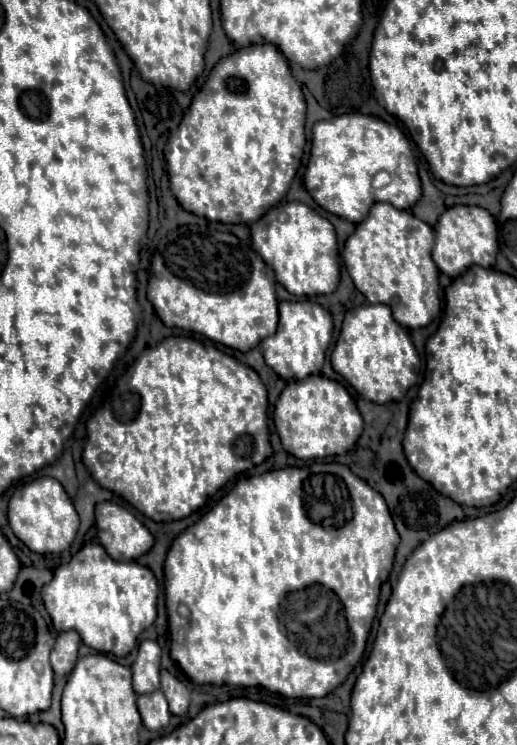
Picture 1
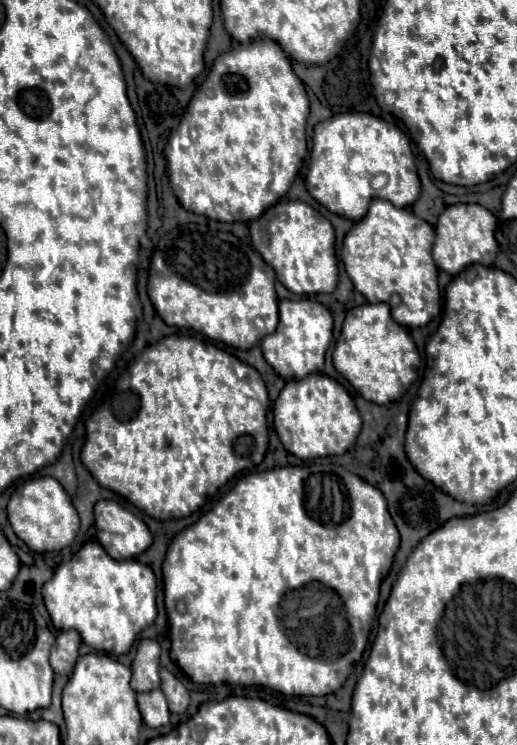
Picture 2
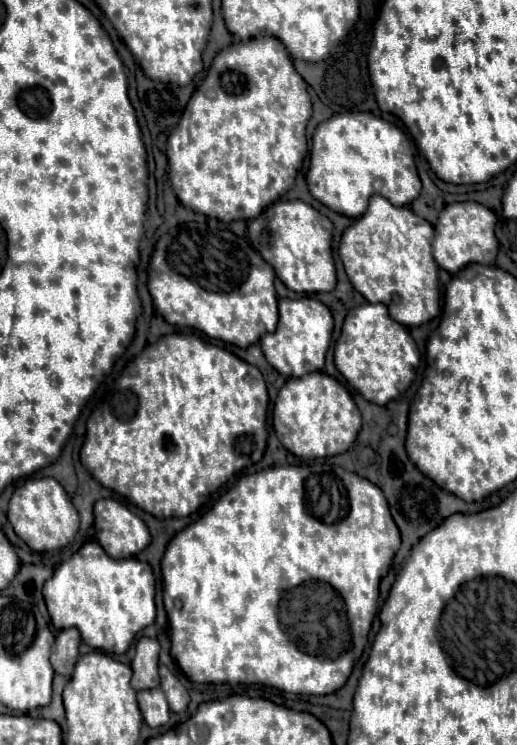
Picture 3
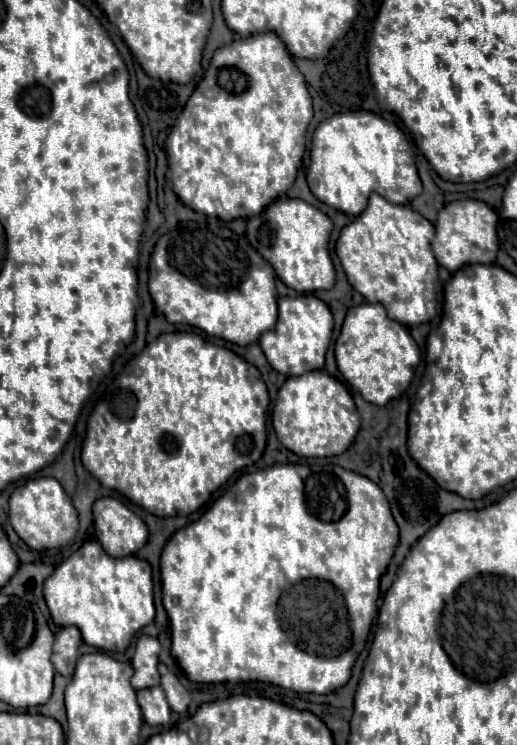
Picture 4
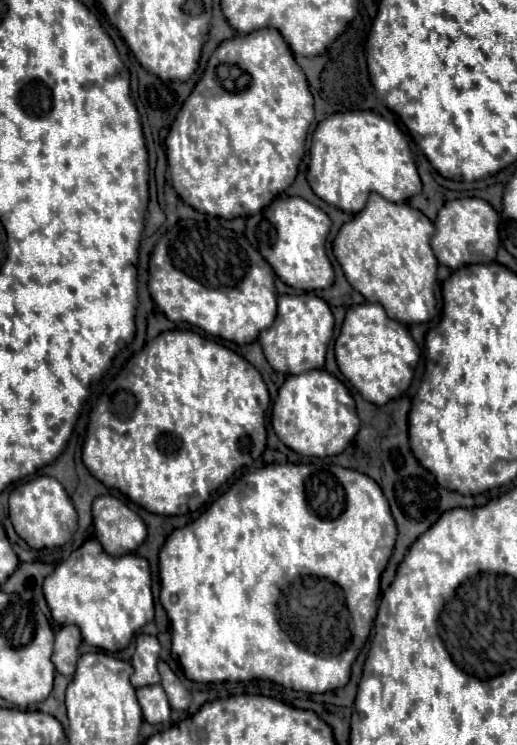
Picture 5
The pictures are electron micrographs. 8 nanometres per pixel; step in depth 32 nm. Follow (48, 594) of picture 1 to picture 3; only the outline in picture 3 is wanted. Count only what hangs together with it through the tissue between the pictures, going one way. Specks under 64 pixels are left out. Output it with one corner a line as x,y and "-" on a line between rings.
86,542
72,558
62,562
44,584
44,600
56,628
78,628
82,640
98,650
122,654
134,636
154,622
154,574
148,562
128,558
112,560
98,542

